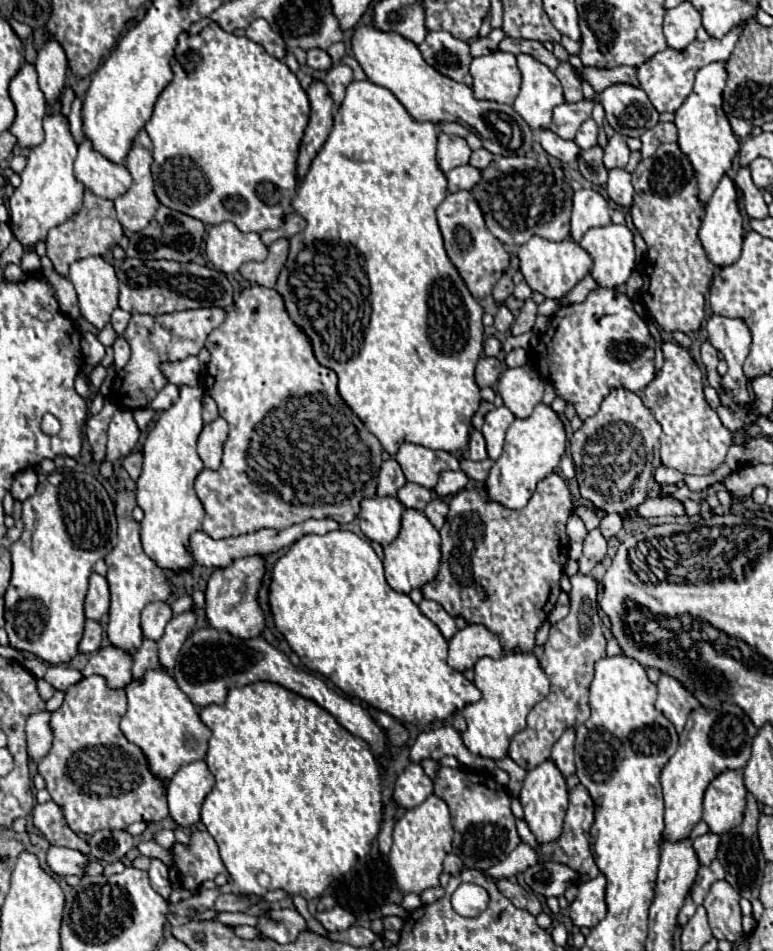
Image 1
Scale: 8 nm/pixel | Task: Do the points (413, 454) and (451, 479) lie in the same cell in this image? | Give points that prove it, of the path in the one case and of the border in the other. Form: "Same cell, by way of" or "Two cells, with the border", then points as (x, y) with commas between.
Two cells, with the border (433, 489), (436, 487), (436, 484), (439, 480), (439, 475), (443, 471), (459, 469)

